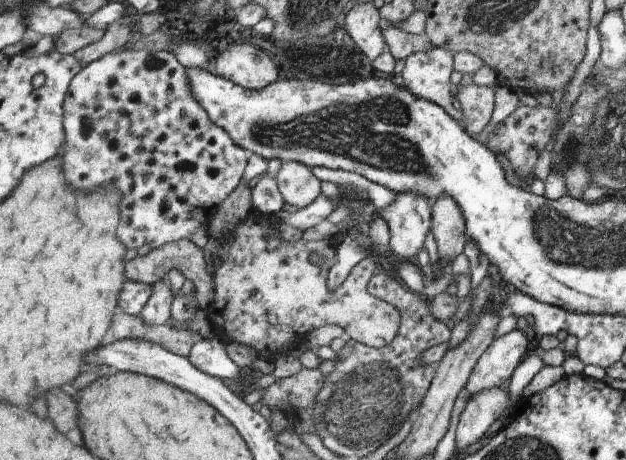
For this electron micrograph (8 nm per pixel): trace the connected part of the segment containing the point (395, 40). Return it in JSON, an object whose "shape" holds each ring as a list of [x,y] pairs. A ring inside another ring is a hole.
{"shape":[[[383,18],[379,22],[379,26],[381,26],[383,36],[387,38],[387,48],[395,56],[395,60],[405,60],[407,56],[411,56],[415,52],[423,52],[423,50],[427,50],[431,46],[429,40],[423,40],[421,36],[405,34],[405,32],[393,28],[391,22],[387,22]]]}

